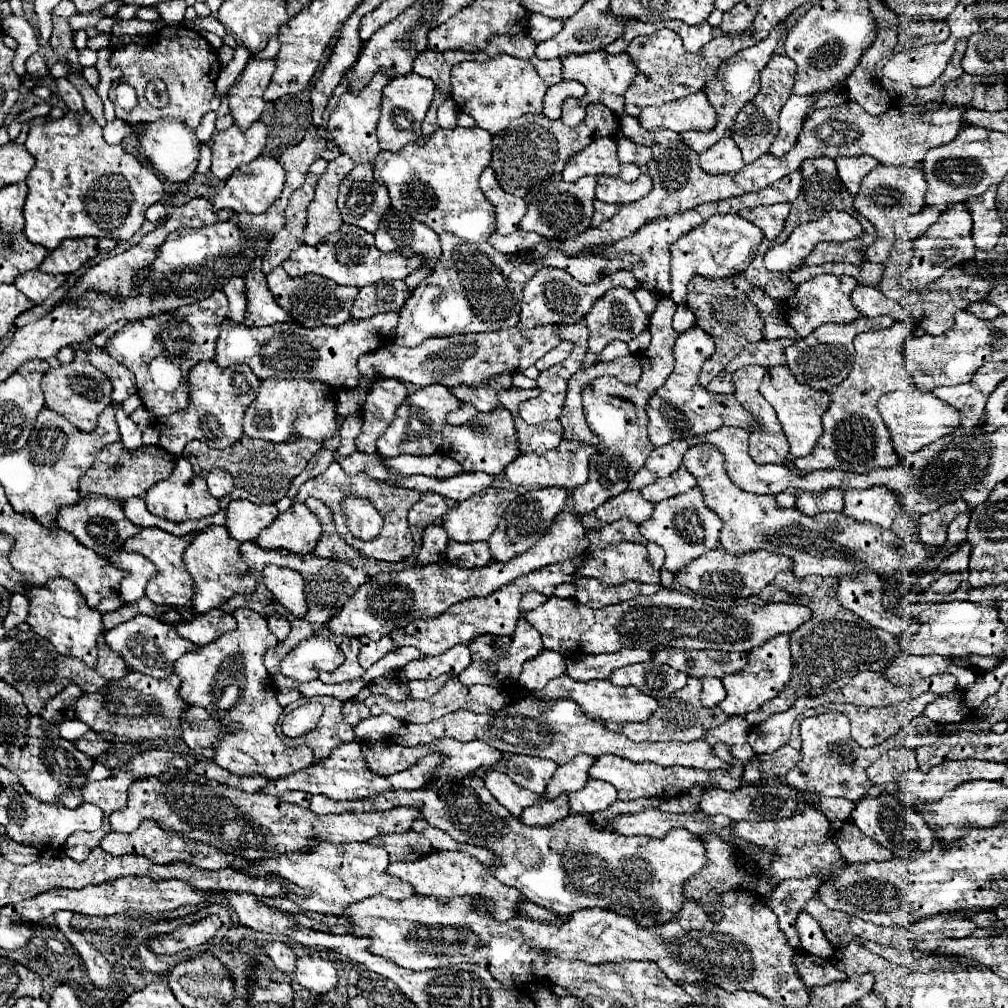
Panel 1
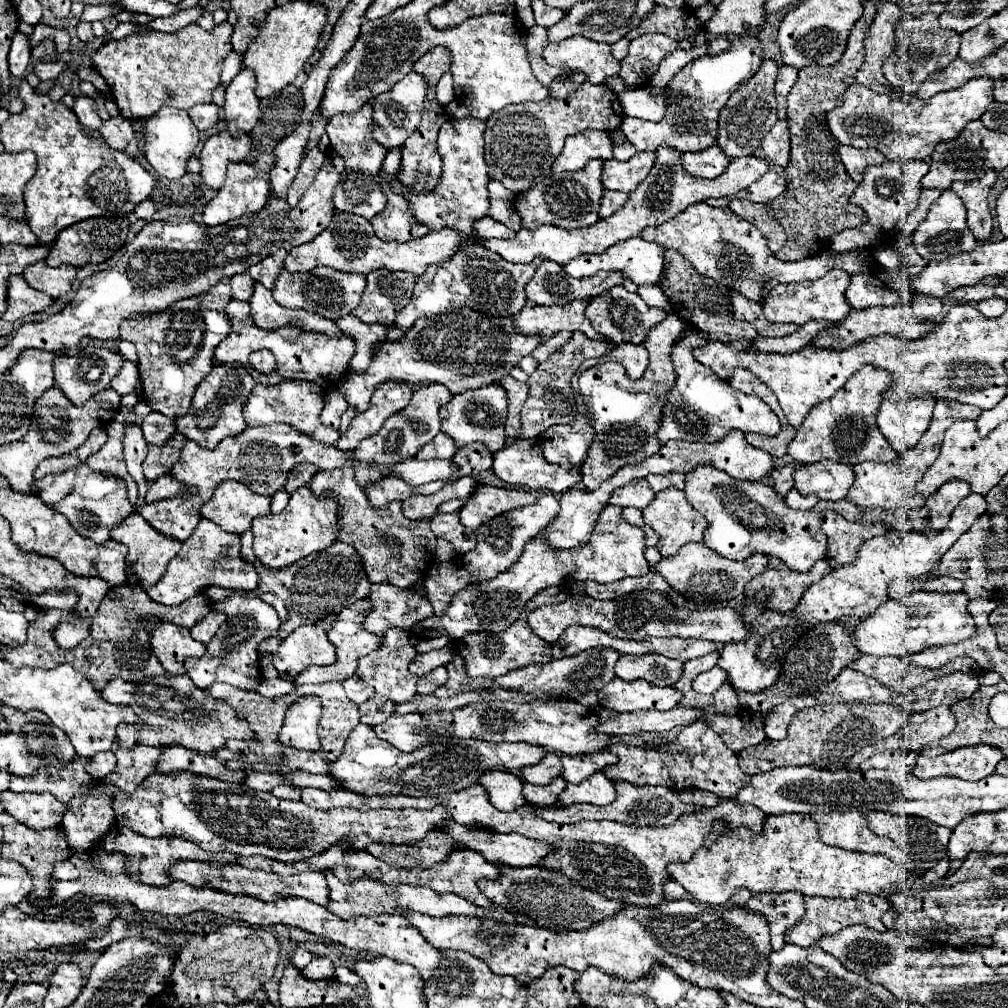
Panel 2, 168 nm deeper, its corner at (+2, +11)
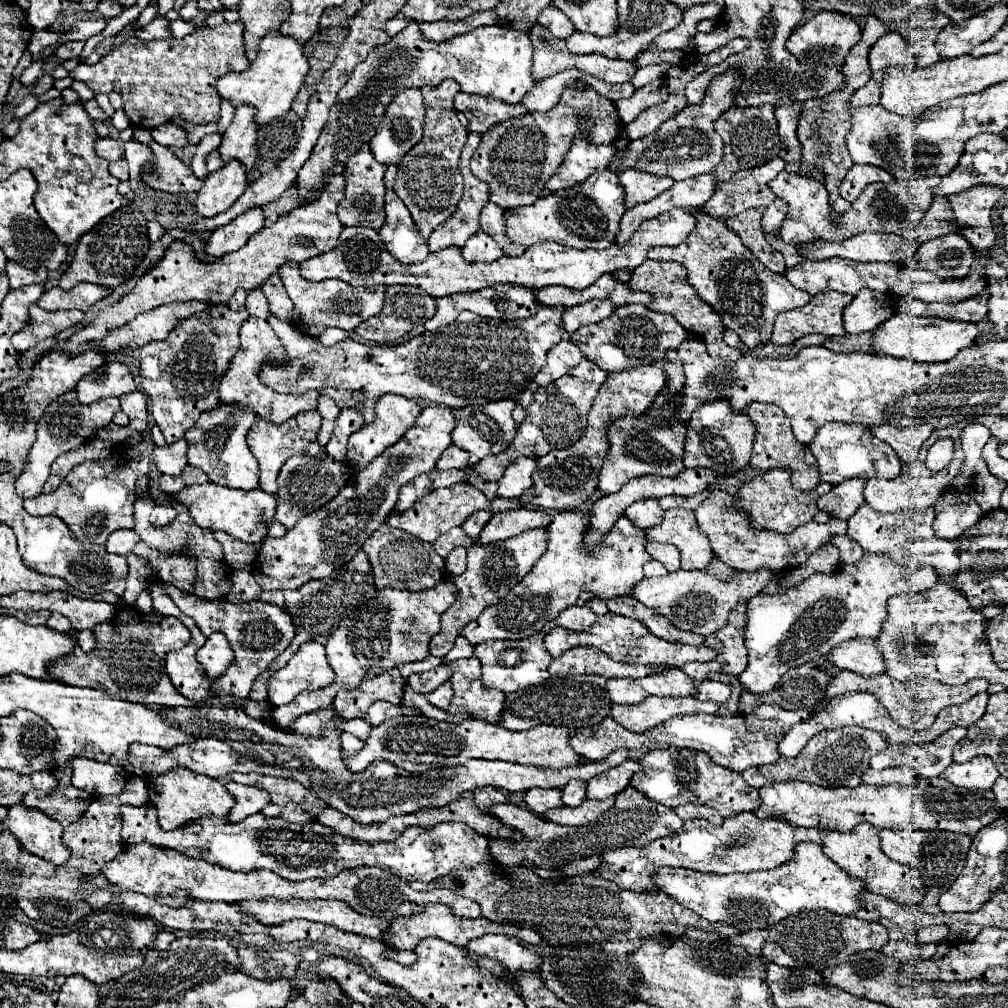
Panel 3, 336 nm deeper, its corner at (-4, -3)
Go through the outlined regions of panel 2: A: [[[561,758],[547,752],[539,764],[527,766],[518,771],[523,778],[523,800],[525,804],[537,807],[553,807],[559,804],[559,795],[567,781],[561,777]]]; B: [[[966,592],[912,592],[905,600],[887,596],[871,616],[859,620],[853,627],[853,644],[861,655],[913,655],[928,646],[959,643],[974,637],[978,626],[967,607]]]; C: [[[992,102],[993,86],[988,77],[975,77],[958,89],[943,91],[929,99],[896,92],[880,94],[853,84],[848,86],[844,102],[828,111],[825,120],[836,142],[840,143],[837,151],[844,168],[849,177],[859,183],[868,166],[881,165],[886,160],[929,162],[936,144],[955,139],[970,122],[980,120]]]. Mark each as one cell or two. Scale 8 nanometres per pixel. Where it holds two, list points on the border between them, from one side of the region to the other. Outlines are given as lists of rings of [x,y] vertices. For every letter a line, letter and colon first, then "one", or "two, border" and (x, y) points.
A: two, border (560, 776), (558, 775), (546, 784), (540, 785), (526, 781), (523, 782)
B: one
C: two, border (840, 144), (864, 148), (872, 147), (887, 159)

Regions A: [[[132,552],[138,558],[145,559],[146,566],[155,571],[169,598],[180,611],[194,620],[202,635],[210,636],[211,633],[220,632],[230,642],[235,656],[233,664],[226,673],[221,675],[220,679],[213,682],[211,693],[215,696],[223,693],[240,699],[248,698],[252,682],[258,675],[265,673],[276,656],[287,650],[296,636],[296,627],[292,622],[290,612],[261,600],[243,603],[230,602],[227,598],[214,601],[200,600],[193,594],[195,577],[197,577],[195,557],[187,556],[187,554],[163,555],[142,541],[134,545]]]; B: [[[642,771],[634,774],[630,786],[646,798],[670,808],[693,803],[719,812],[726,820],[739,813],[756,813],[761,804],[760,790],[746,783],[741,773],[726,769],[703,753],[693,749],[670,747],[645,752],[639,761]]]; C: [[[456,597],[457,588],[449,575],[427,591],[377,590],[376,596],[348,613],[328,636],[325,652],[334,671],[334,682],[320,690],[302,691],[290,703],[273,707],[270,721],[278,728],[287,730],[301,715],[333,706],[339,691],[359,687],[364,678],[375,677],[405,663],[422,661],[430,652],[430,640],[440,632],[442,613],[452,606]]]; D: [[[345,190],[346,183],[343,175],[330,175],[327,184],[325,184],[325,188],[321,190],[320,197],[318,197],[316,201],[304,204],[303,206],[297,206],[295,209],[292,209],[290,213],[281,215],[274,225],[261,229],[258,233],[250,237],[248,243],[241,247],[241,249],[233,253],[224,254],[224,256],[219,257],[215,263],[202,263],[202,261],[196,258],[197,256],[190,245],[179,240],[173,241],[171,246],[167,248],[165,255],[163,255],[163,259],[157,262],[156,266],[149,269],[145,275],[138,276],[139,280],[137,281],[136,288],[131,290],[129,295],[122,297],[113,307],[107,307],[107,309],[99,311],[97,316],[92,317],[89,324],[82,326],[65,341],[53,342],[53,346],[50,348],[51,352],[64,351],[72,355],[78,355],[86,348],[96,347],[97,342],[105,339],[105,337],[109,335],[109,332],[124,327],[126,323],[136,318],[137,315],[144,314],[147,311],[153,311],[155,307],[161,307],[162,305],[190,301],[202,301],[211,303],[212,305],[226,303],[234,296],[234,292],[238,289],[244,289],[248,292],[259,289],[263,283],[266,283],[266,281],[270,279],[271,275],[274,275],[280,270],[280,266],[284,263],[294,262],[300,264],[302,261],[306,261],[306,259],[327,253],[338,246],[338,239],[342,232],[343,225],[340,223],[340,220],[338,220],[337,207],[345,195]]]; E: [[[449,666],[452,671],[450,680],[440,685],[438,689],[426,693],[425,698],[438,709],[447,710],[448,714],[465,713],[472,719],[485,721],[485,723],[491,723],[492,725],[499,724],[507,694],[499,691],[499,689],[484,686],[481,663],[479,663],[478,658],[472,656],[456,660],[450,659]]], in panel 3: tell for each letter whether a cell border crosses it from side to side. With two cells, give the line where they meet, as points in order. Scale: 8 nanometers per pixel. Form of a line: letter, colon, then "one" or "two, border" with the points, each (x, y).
A: two, border (163, 584), (169, 582), (186, 594), (192, 594)
B: one
C: one
D: one
E: two, border (449, 681), (452, 695), (447, 709)

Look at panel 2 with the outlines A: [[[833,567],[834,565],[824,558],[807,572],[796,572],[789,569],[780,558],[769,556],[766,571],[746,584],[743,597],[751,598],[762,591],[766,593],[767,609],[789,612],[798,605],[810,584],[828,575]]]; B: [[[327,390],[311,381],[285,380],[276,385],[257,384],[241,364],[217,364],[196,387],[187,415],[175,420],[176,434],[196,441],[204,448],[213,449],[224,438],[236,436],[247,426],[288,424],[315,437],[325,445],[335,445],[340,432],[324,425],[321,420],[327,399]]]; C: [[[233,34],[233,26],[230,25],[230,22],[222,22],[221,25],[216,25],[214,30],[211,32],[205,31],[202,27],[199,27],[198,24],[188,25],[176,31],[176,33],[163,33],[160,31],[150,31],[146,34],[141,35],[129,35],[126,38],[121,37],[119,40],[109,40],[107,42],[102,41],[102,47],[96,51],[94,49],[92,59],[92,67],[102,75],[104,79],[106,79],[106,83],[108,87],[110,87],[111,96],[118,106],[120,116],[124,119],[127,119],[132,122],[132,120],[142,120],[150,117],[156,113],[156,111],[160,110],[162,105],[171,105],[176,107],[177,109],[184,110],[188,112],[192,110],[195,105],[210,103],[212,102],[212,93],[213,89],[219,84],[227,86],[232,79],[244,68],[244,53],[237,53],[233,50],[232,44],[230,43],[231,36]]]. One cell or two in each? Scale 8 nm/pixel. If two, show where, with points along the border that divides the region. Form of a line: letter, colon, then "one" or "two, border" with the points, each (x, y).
A: one
B: two, border (257, 384), (242, 405), (242, 415), (247, 425)
C: two, border (233, 50), (222, 61), (219, 75), (221, 83)

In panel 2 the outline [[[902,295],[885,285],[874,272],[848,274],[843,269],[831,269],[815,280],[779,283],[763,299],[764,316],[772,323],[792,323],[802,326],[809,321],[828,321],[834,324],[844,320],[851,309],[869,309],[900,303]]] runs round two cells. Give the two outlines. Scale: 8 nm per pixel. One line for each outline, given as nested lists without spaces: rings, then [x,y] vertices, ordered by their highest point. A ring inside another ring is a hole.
[[[831,269],[815,280],[794,283],[779,283],[763,299],[764,316],[772,323],[792,323],[802,326],[809,321],[828,321],[834,324],[844,320],[851,308],[846,301],[846,288],[851,275],[843,269]]]
[[[864,272],[851,276],[851,283],[846,288],[844,296],[851,309],[861,310],[897,305],[902,295],[882,283],[874,272]]]

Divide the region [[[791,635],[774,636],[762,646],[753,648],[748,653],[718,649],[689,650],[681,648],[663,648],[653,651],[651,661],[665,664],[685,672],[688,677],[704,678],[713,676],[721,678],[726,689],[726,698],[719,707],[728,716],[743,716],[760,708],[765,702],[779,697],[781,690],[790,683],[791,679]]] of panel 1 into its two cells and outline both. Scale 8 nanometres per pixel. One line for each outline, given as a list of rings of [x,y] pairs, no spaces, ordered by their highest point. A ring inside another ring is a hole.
[[[791,635],[774,636],[762,646],[753,648],[746,653],[746,666],[738,672],[722,676],[721,682],[726,689],[726,698],[719,707],[728,716],[743,716],[760,708],[765,702],[779,697],[781,690],[790,683],[791,679]]]
[[[663,648],[653,651],[651,661],[685,672],[688,677],[722,678],[746,666],[746,653],[718,649]]]

